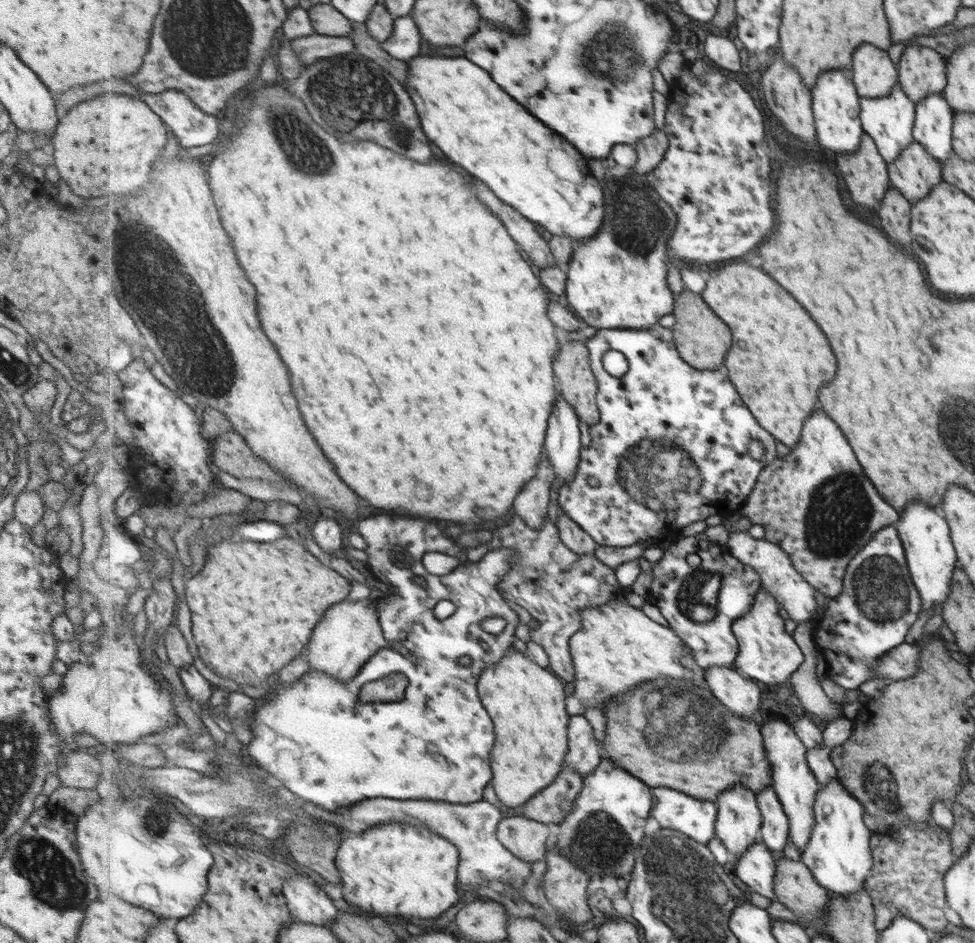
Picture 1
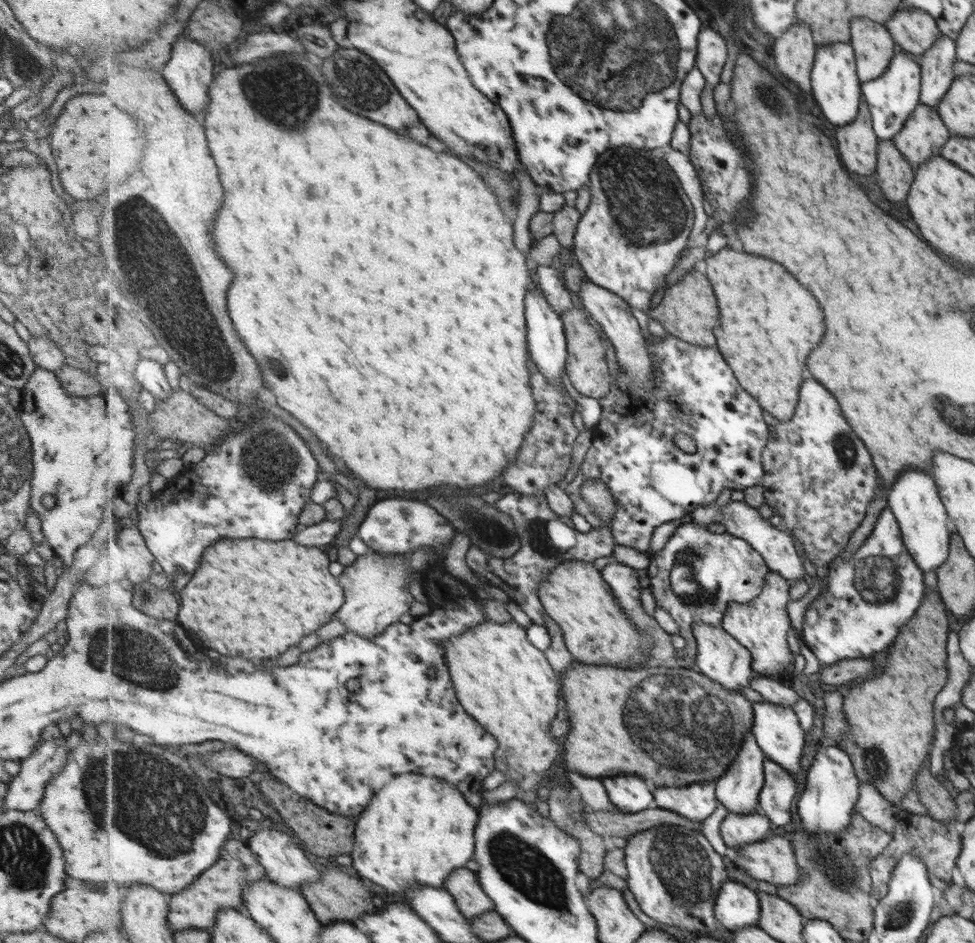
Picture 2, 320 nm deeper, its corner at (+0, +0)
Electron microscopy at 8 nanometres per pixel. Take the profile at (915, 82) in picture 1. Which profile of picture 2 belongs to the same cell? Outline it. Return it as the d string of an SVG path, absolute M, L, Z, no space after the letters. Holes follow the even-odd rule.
M897 8L885 22L885 28L892 33L893 40L898 42L901 50L919 56L937 44L941 33L933 17L918 8Z

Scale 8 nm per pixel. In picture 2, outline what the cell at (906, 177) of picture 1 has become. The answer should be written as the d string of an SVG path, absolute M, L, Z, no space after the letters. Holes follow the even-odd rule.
M921 103L906 120L904 128L894 137L892 142L905 162L914 169L927 163L933 156L939 156L941 148L950 138L951 134L936 109Z

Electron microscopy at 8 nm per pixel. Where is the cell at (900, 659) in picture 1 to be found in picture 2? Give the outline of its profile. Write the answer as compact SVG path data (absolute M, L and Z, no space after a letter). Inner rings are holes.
M859 658L840 660L833 663L829 668L819 669L818 674L825 685L846 685L851 680L869 678L873 672L871 662L859 660Z

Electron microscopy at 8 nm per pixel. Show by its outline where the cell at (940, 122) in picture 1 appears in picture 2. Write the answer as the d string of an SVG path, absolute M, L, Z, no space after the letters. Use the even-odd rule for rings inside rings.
M940 33L937 44L919 57L921 63L920 101L936 108L943 96L948 92L953 78L953 62L955 62L956 42L952 37Z

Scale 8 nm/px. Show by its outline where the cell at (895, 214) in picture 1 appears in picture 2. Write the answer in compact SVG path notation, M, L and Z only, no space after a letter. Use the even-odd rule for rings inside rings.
M881 140L879 160L881 160L881 164L877 164L877 170L879 170L877 172L877 184L881 186L881 192L885 194L885 198L889 202L903 202L903 198L909 190L908 186L913 180L913 169L905 162L903 156L899 154L899 151L890 140Z

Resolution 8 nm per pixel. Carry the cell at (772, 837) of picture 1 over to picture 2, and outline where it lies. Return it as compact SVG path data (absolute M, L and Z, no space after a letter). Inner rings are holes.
M766 760L764 763L764 773L766 781L761 791L761 806L771 824L785 826L791 818L789 808L795 796L793 774L772 760Z

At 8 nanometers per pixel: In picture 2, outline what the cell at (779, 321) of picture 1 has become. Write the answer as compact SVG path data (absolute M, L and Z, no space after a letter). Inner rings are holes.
M725 247L708 256L705 261L706 275L713 282L713 288L721 304L721 328L717 326L717 340L721 352L725 352L725 360L733 364L733 370L737 372L741 386L749 394L757 396L761 408L778 421L791 418L797 402L797 388L803 378L805 356L811 348L817 346L817 342L823 336L823 316L817 302L791 274L785 272L785 268L781 268L777 262L769 258L753 256L747 252L733 252Z

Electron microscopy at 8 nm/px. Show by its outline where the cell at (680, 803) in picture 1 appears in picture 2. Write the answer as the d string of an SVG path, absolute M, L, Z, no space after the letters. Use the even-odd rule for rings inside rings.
M717 781L691 784L689 788L653 788L655 805L679 813L692 821L703 823L719 807Z

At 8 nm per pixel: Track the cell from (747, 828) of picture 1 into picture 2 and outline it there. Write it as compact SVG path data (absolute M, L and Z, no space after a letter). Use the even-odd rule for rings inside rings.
M748 732L747 740L744 740L744 746L727 771L717 780L716 795L718 800L723 803L730 812L736 812L742 815L759 811L764 812L763 807L759 806L759 794L763 790L766 776L764 773L764 763L767 756L761 750L753 732Z

